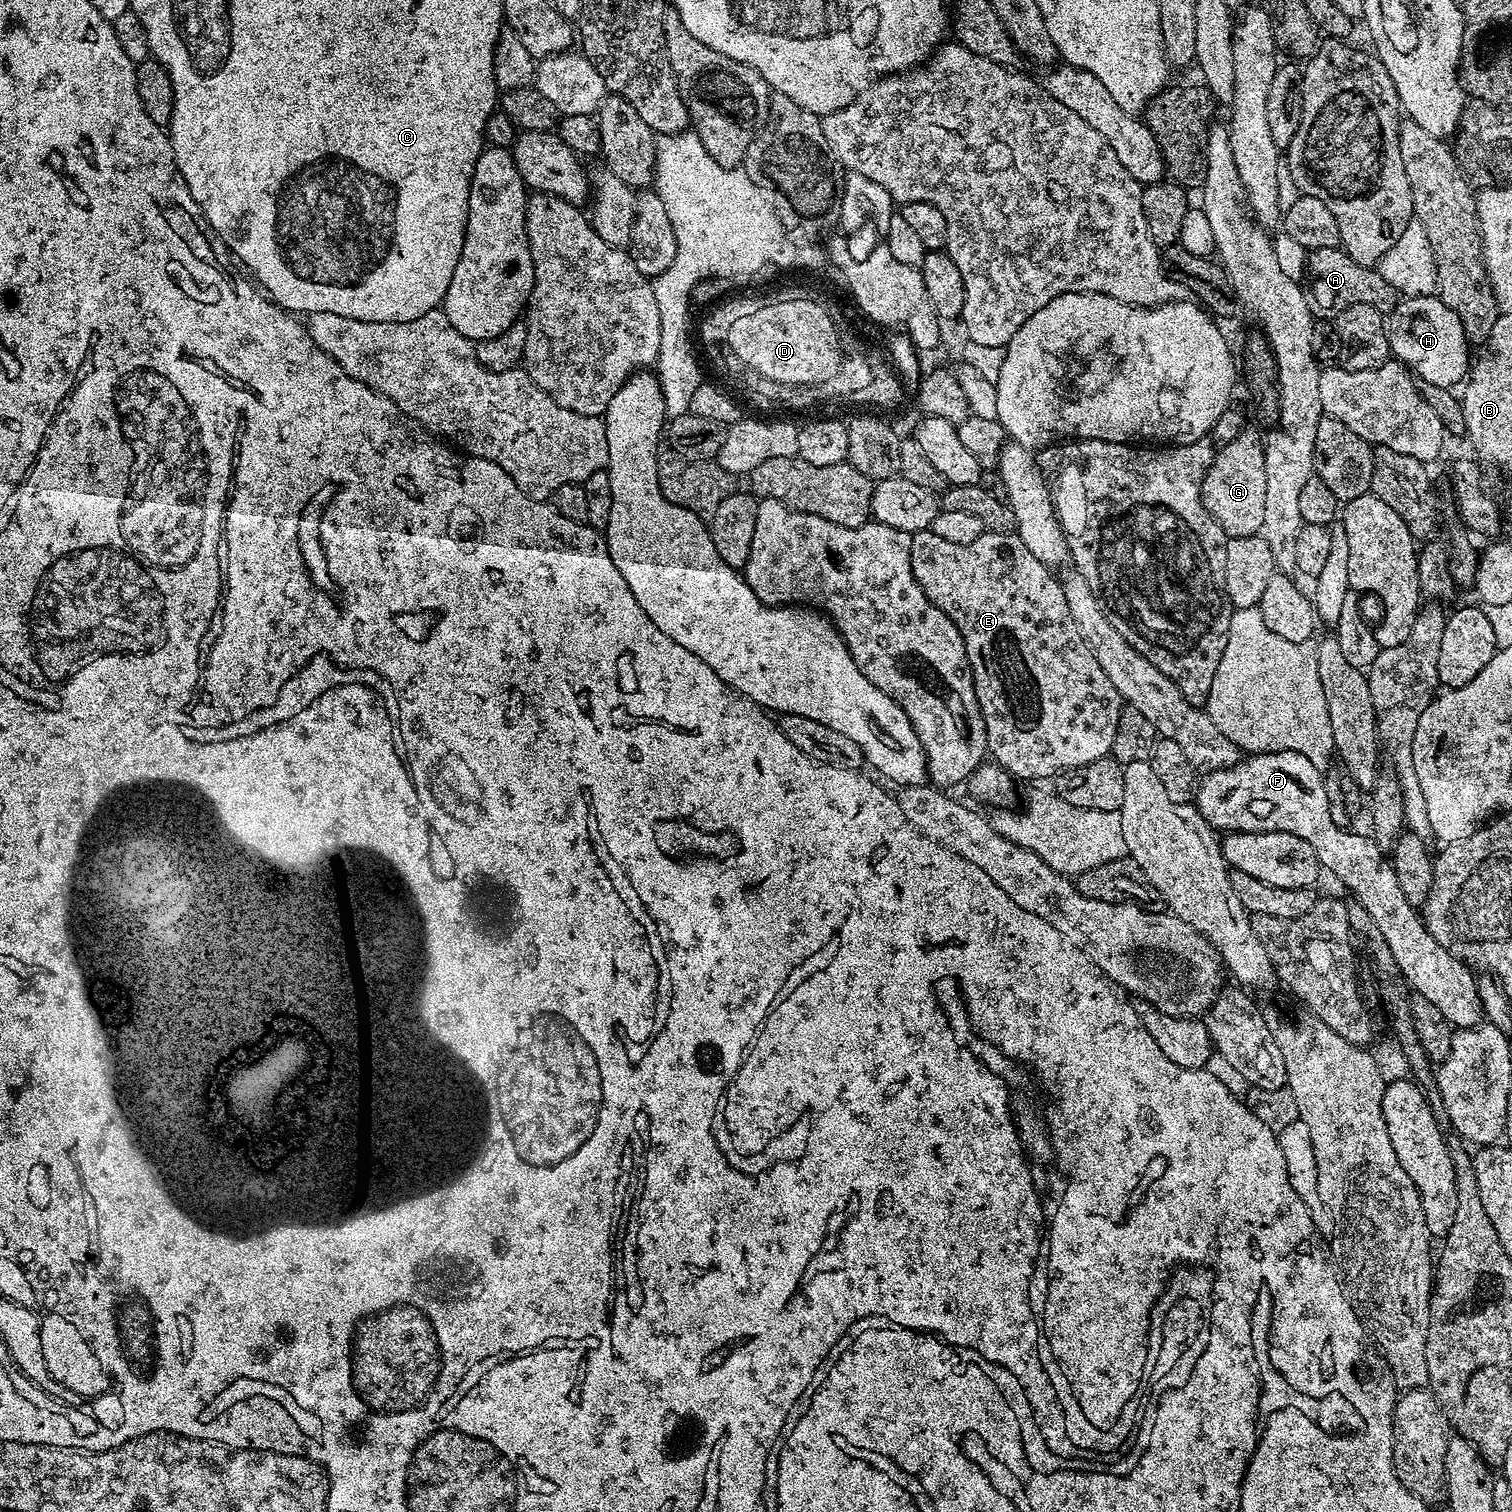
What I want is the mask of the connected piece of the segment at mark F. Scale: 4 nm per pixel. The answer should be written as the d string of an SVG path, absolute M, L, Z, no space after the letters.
M1257 752L1245 755L1229 768L1218 768L1213 772L1203 773L1196 785L1194 803L1204 821L1215 828L1217 833L1289 832L1310 842L1310 846L1314 846L1314 854L1320 859L1321 869L1328 871L1329 868L1336 875L1337 882L1345 884L1352 891L1351 899L1363 906L1366 914L1370 914L1374 926L1378 926L1378 934L1382 934L1386 946L1390 946L1390 954L1394 954L1394 962L1398 962L1400 975L1408 983L1409 989L1415 995L1427 998L1453 1029L1473 1028L1482 1020L1476 986L1477 975L1469 965L1463 964L1461 960L1451 956L1445 948L1438 946L1438 942L1434 942L1434 938L1424 926L1417 905L1408 903L1406 894L1402 894L1391 859L1375 845L1371 835L1364 833L1363 836L1360 832L1354 832L1355 830L1339 829L1334 826L1333 819L1330 818L1325 779L1322 769L1314 766L1314 762L1310 762L1310 758L1304 757L1303 754Z

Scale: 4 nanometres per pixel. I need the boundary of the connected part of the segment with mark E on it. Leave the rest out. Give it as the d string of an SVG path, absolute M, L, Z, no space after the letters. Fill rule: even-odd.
M931 530L911 533L910 542L910 566L914 570L914 578L918 586L958 626L962 634L962 642L966 646L966 658L972 671L972 681L974 682L974 694L978 698L978 706L982 710L982 718L986 722L986 742L988 743L988 756L995 763L1007 770L1017 781L1023 780L1044 780L1055 778L1061 772L1086 766L1090 762L1098 762L1106 755L1106 750L1111 750L1114 746L1114 734L1118 734L1118 718L1122 701L1118 690L1110 683L1110 678L1106 678L1102 666L1098 666L1098 658L1090 650L1090 646L1082 638L1074 618L1070 614L1070 606L1066 606L1066 594L1064 585L1059 579L1055 580L1053 569L1047 568L1026 546L1022 546L1020 537L1008 533L994 533L985 531L982 538L977 538L975 542L970 542L970 546L958 546L955 542L946 542L943 538L938 538Z

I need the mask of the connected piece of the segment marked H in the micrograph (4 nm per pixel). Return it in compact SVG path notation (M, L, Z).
M1439 296L1401 299L1396 309L1387 313L1386 327L1391 355L1419 379L1452 390L1456 388L1456 383L1459 385L1467 377L1470 371L1470 345L1464 333L1464 324Z

